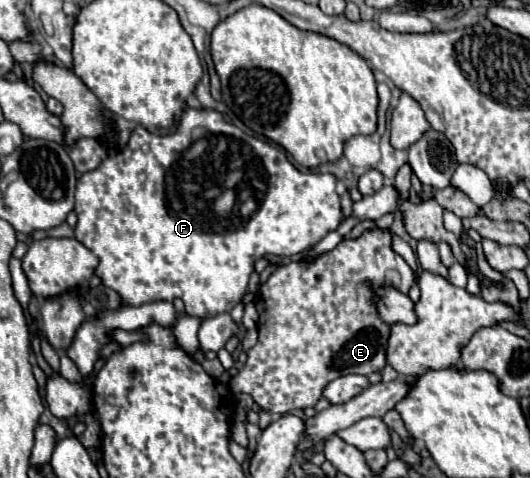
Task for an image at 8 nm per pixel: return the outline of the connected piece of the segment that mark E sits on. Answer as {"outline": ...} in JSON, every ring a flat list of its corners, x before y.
{"outline":[[367,229,357,239,345,239,337,249,311,261,291,261,279,267,257,291,259,341,247,351,243,371,231,379,233,393,249,393,271,413,315,407,325,385,341,375,371,375,387,365,385,345,389,323,381,321,373,297,377,289,395,287,407,293,413,271,393,251,391,229]]}

